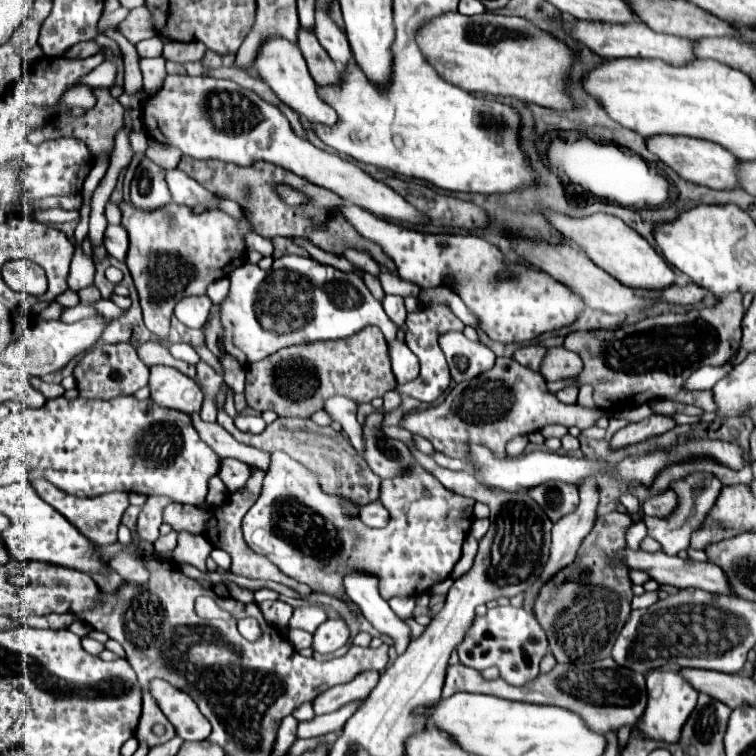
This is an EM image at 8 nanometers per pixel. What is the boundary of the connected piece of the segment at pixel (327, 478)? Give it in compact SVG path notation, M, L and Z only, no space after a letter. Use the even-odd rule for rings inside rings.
M220 390L216 396L217 422L242 444L262 448L264 452L270 452L270 454L274 450L282 450L282 452L290 454L294 460L298 460L300 464L304 464L308 470L312 470L318 476L318 482L326 494L342 496L344 500L358 504L358 508L378 500L380 478L368 468L366 460L354 450L354 446L340 432L332 430L330 426L318 426L310 418L306 418L306 420L302 420L302 418L276 418L272 424L266 426L266 430L262 434L238 432L233 419L224 411L223 405L224 390Z

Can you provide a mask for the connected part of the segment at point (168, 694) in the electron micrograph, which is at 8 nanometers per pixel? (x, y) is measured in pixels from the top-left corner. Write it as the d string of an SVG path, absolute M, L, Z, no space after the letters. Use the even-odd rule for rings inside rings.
M152 680L152 694L180 738L206 740L210 736L210 722L202 716L196 702L186 692L176 690L164 680Z

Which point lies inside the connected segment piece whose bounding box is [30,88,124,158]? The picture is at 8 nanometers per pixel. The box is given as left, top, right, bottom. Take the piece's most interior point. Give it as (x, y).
(96, 128)

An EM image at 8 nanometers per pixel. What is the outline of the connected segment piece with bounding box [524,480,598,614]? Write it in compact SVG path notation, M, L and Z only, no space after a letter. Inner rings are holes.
M586 480L582 486L580 486L580 504L574 512L562 516L558 522L554 522L554 528L552 528L552 548L550 548L550 560L548 564L544 566L544 572L540 576L540 580L530 588L526 590L524 594L524 608L534 614L534 600L536 600L536 594L540 592L540 586L546 584L546 580L550 576L554 576L554 572L560 572L562 568L566 568L566 564L572 564L574 562L574 556L576 556L576 550L578 546L582 544L582 540L588 536L588 532L592 530L594 522L596 522L596 516L598 516L598 490L596 490L596 482L594 480Z

